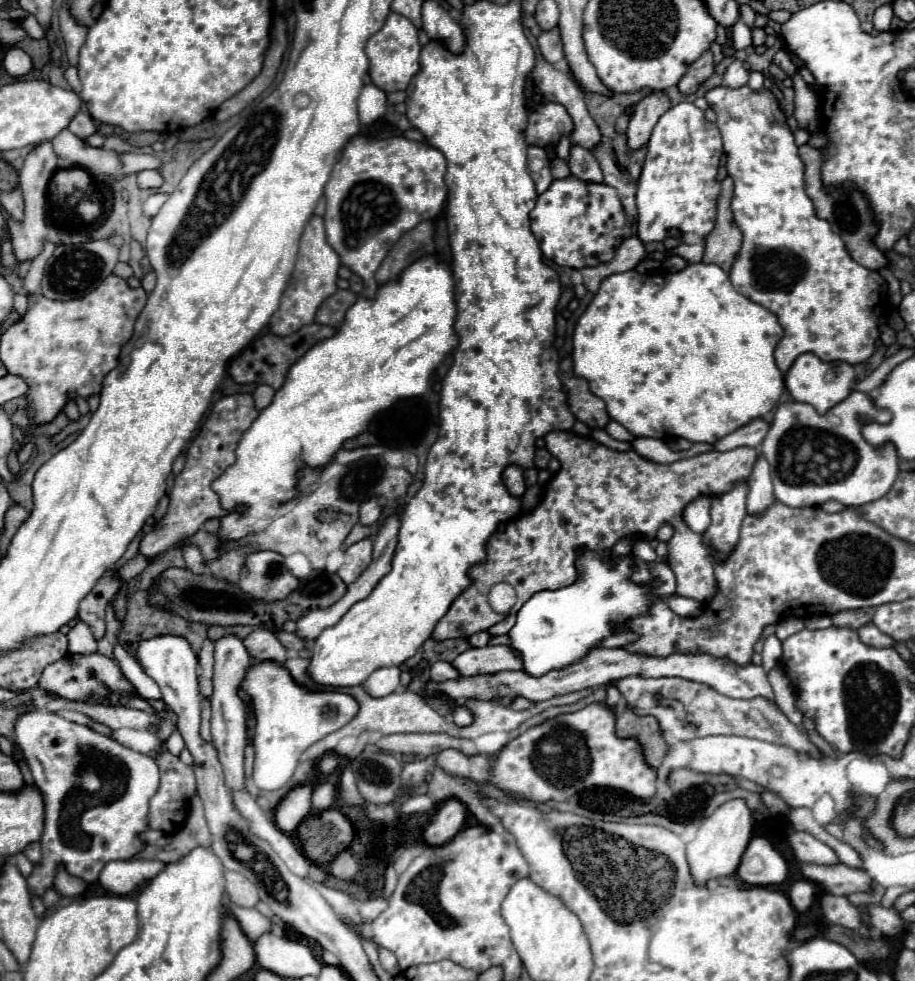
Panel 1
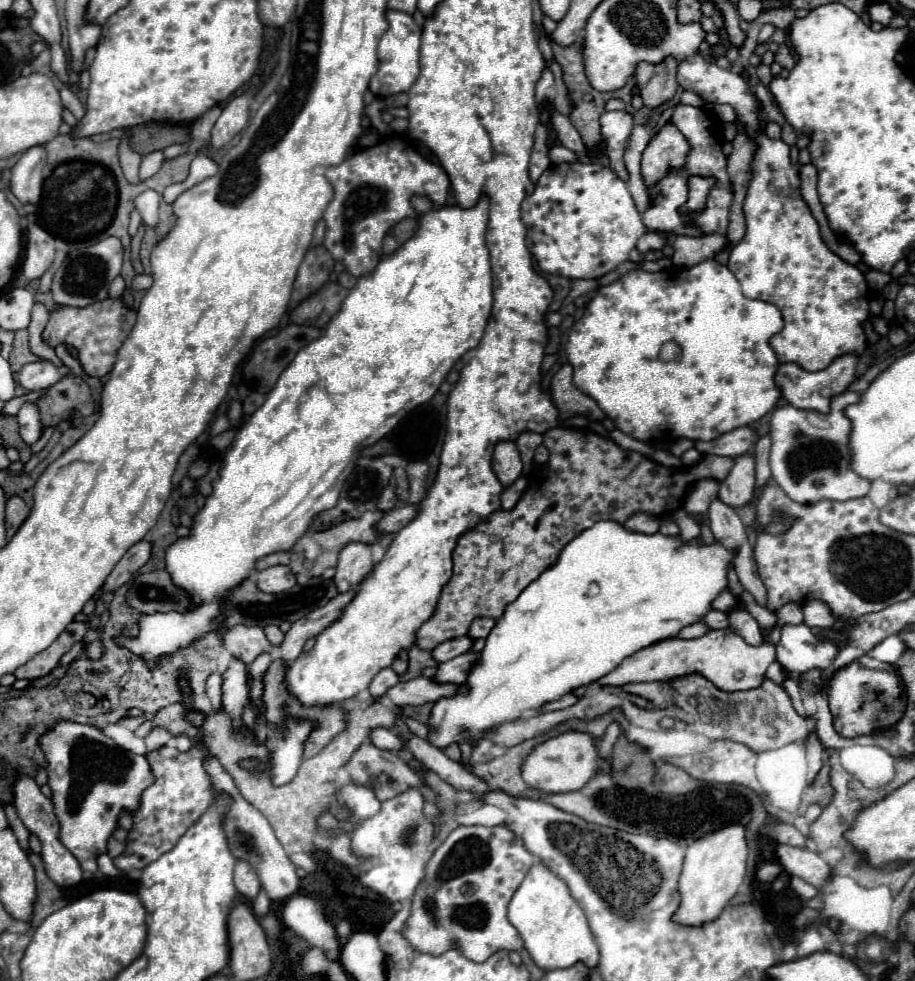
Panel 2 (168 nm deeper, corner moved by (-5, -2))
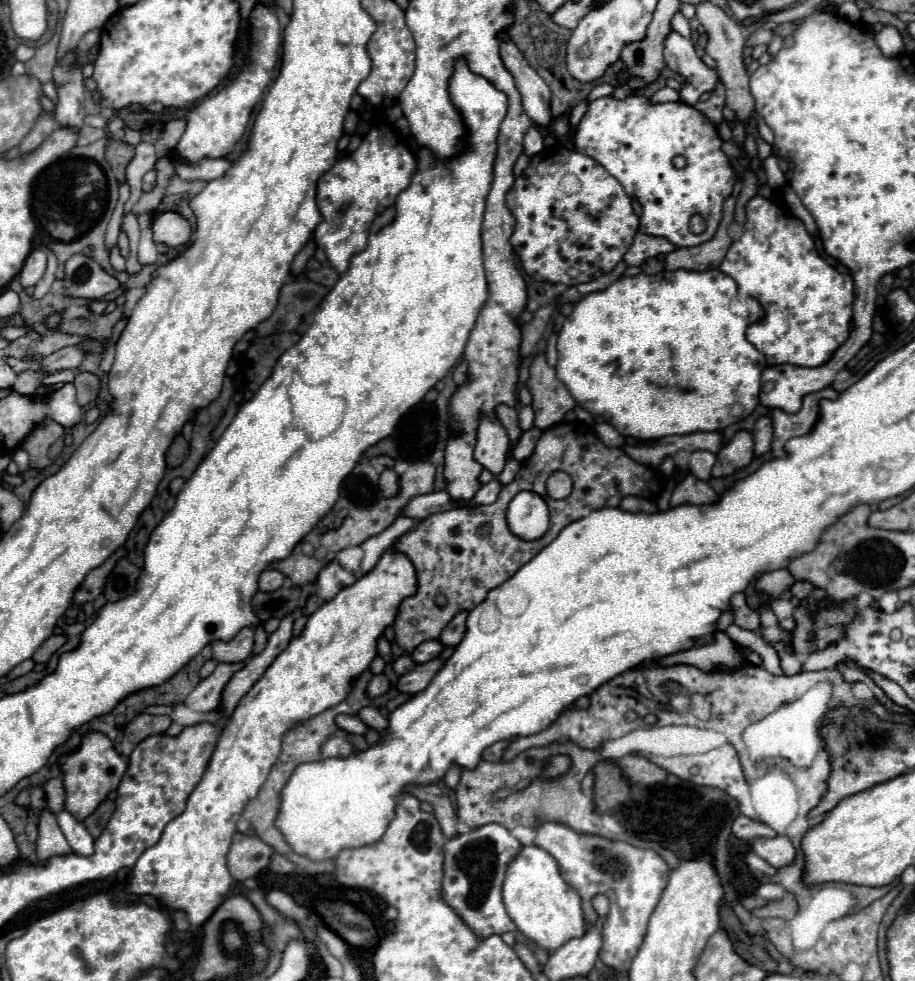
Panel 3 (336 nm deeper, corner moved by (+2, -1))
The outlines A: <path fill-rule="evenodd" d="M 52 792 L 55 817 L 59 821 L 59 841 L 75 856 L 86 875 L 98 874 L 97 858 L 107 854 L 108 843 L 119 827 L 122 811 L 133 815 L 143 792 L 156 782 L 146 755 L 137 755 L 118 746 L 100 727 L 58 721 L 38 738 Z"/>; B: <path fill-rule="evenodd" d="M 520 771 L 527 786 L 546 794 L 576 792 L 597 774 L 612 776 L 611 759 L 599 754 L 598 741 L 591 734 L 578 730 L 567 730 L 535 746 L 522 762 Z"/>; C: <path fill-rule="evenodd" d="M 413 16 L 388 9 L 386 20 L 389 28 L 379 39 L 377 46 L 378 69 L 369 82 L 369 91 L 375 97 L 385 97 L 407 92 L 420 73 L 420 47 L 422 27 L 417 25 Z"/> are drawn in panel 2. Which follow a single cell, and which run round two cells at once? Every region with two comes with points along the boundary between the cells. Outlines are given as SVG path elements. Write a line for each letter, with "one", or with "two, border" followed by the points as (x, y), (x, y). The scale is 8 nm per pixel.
A: one
B: one
C: one

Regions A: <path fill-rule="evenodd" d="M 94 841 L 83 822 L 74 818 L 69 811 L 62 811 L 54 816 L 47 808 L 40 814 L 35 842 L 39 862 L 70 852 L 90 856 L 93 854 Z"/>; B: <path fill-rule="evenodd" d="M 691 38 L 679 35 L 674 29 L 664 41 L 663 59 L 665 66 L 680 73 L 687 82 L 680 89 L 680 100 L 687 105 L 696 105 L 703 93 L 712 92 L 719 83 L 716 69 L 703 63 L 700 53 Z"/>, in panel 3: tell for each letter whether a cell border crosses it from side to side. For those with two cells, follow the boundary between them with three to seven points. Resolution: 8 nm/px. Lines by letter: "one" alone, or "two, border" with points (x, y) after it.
A: two, border (57, 816), (57, 825), (72, 851)
B: one

